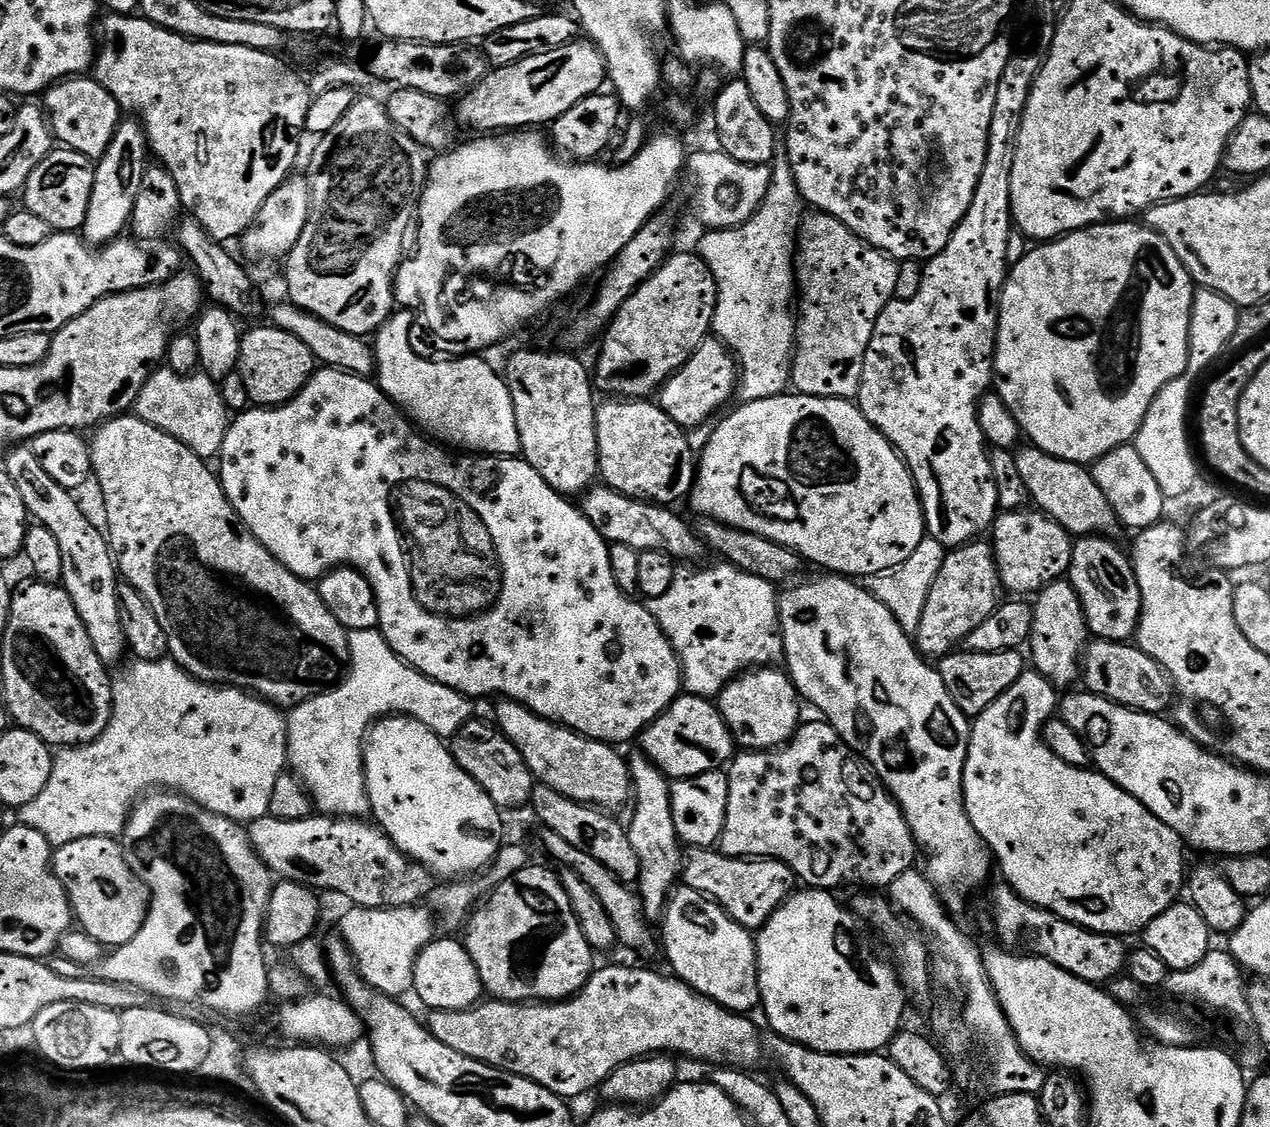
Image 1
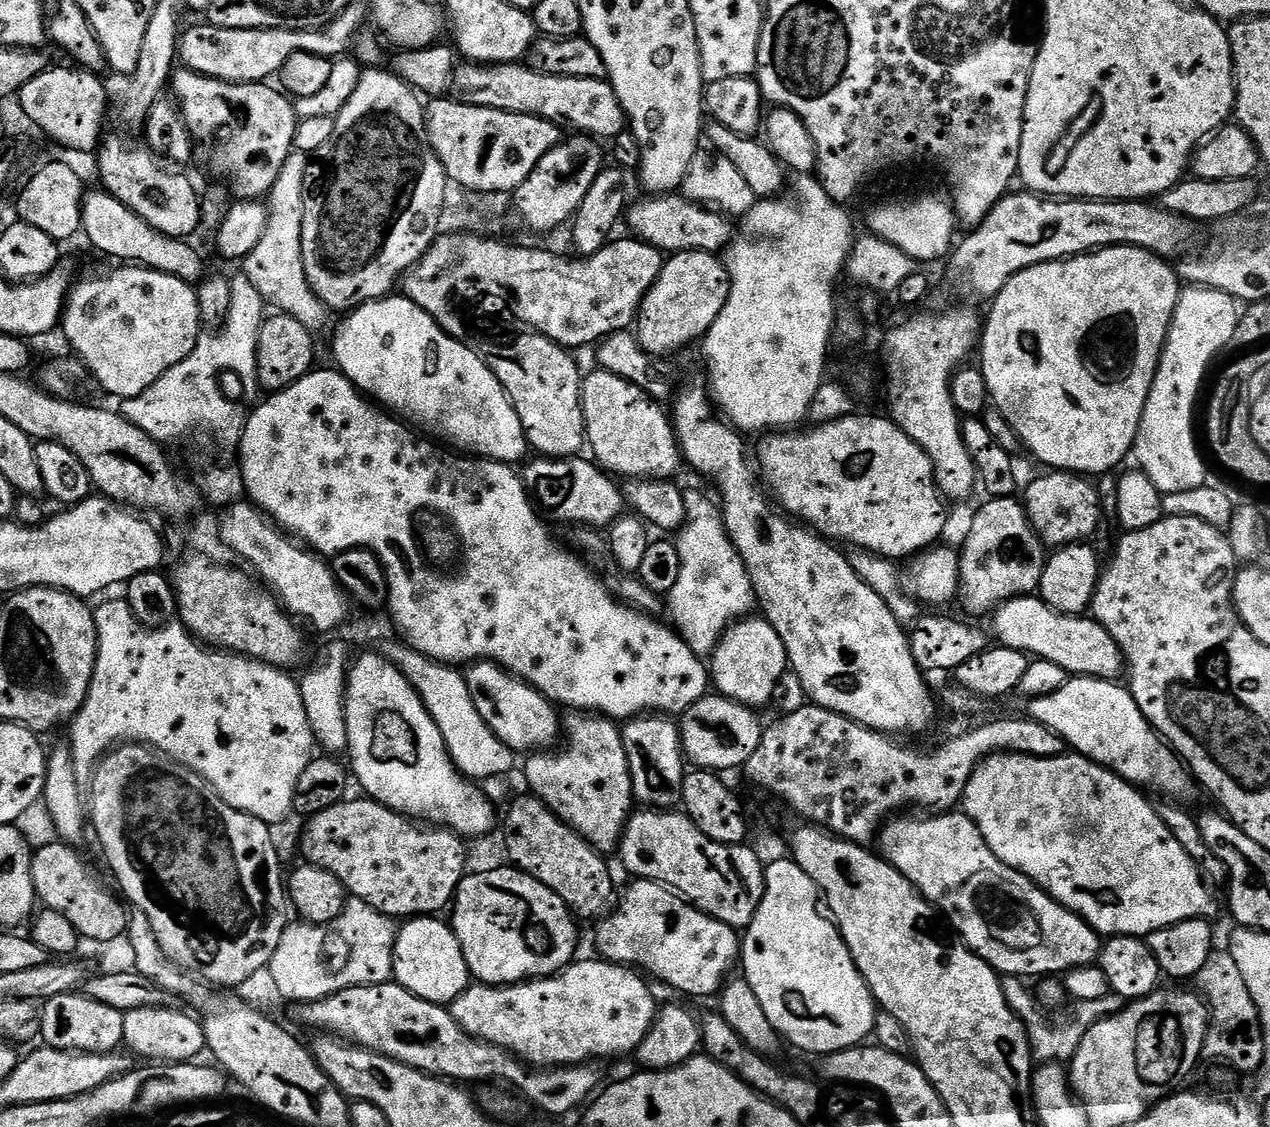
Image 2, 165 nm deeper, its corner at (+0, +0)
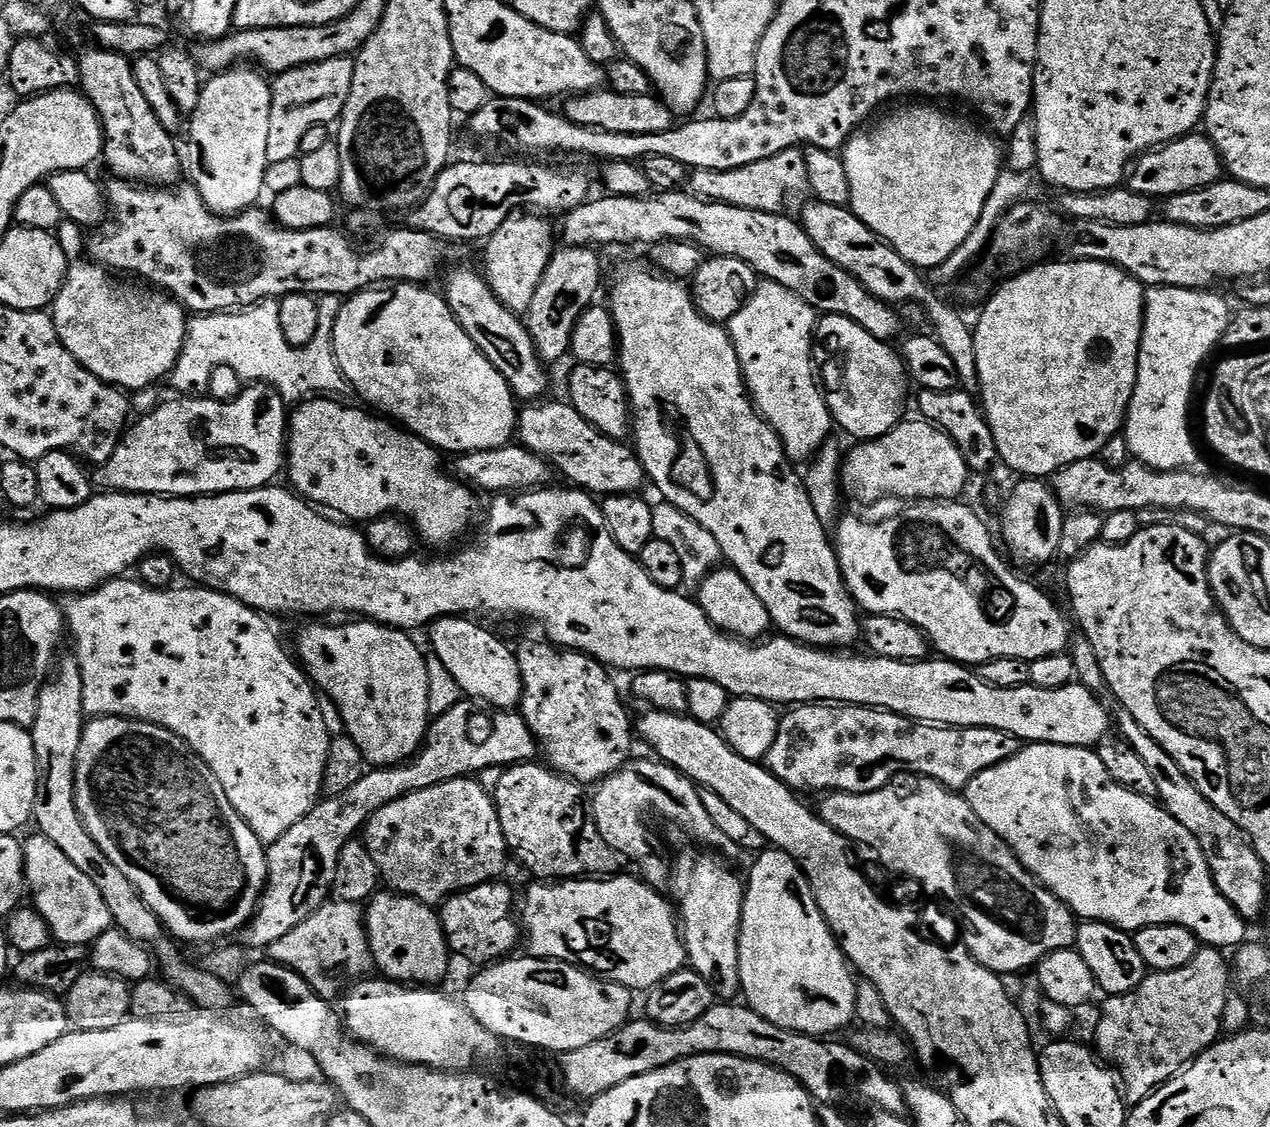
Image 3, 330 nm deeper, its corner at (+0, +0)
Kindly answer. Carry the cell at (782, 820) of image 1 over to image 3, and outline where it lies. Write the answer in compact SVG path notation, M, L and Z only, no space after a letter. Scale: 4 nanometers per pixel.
M821 702L802 704L785 712L788 713L780 716L778 738L774 738L774 746L770 746L762 763L797 794L870 794L887 789L888 779L895 772L913 772L919 778L936 781L943 788L964 790L974 777L982 774L982 770L1007 765L1022 750L1021 740L1006 730L950 728L943 724L926 724L911 720L908 716L899 716L896 712L886 712L883 708L857 708Z

